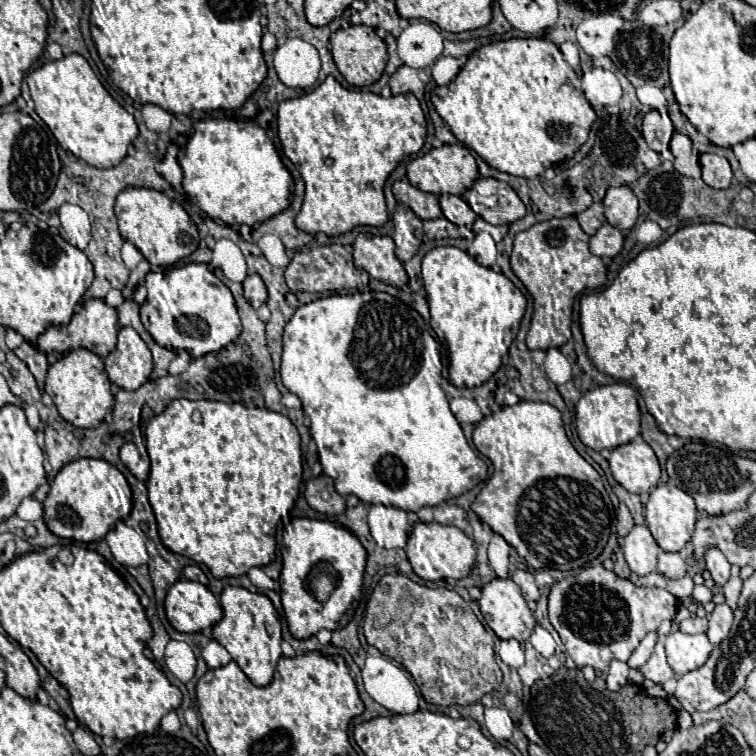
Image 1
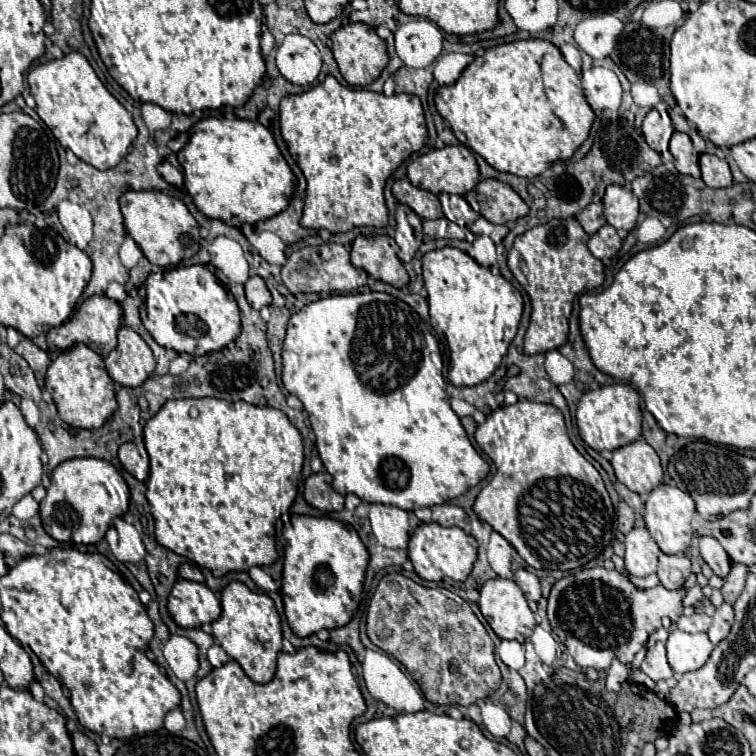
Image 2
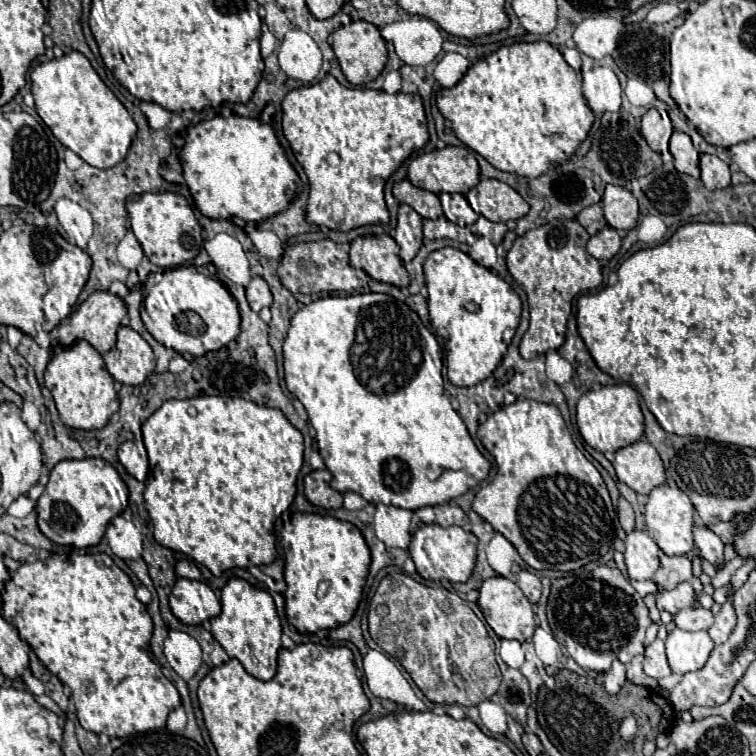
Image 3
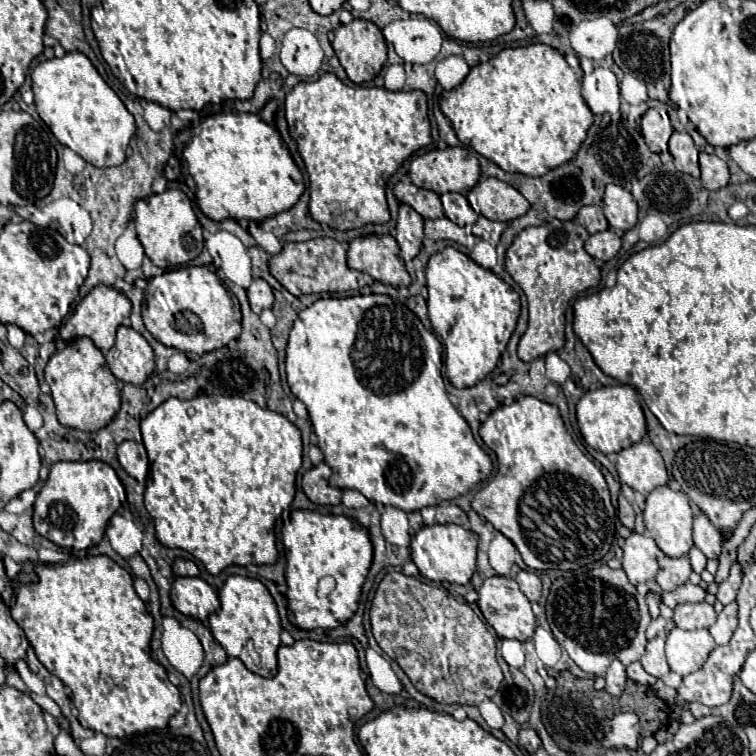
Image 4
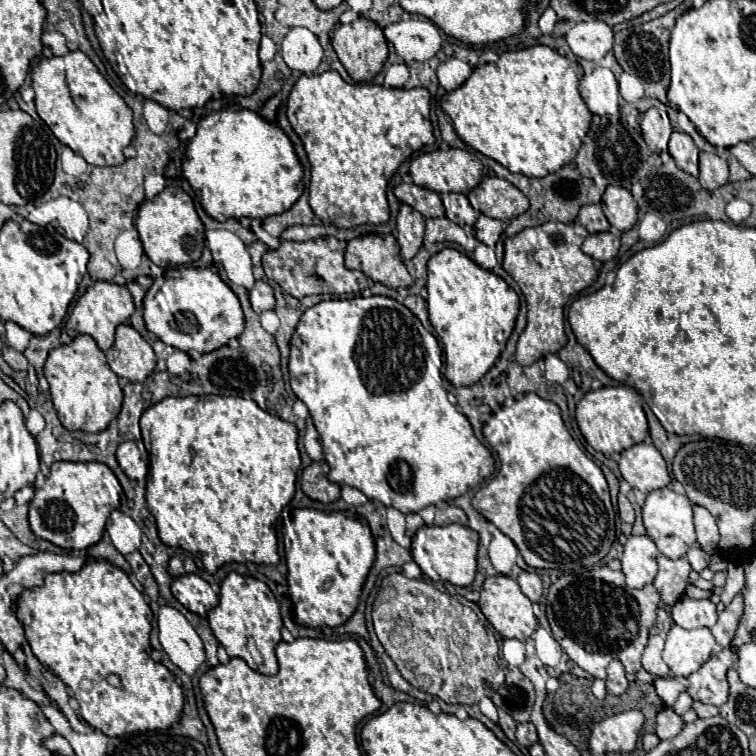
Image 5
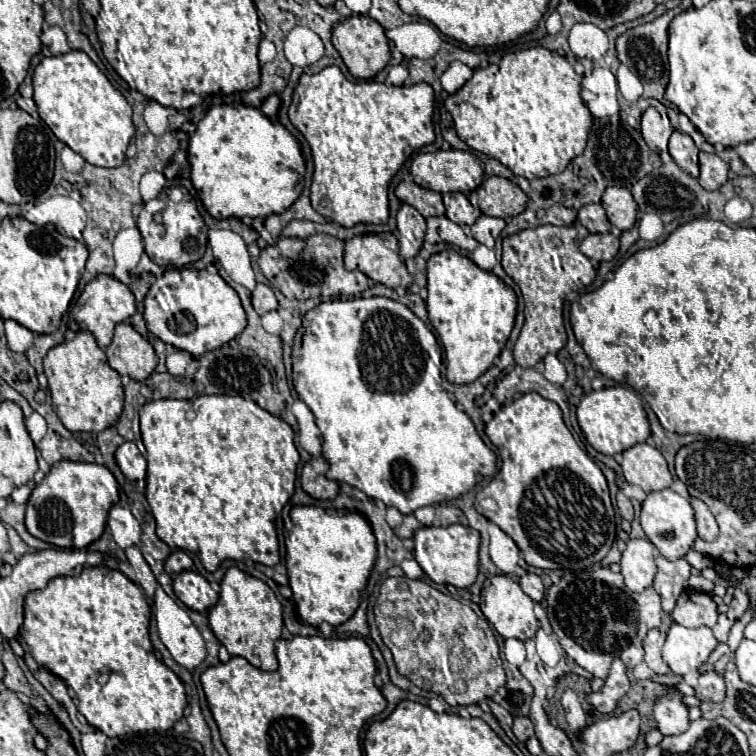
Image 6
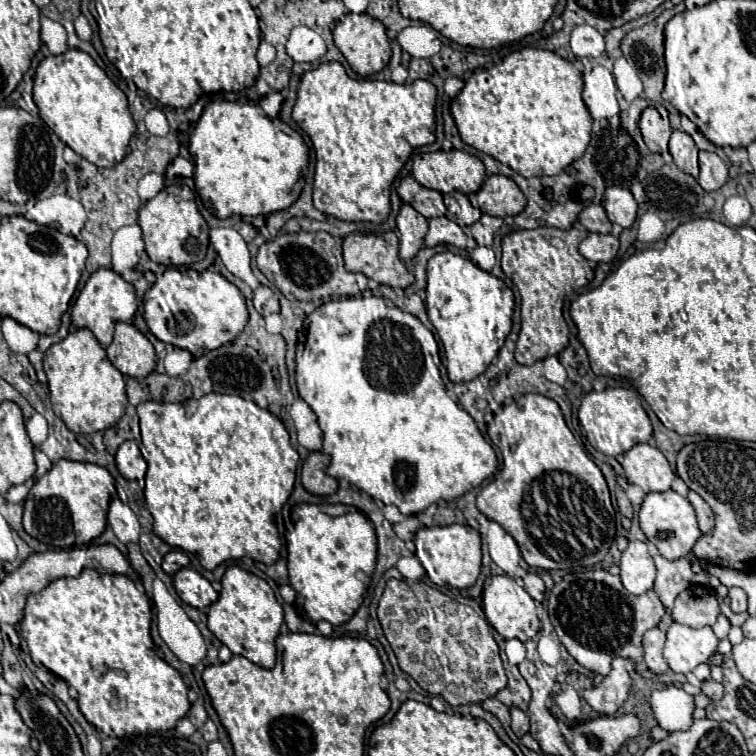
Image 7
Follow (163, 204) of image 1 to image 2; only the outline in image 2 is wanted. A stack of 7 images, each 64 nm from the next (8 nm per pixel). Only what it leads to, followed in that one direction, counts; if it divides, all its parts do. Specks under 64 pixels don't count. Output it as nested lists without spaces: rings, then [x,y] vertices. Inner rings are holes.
[[[130,190],[120,198],[128,236],[140,246],[144,256],[156,266],[176,266],[200,250],[200,226],[186,204],[174,196],[152,190]]]

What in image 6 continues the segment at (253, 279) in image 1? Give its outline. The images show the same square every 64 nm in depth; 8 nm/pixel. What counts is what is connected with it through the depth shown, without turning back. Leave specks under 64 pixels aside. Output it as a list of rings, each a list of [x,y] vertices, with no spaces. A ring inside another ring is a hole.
[[[258,284],[256,290],[252,292],[252,306],[260,316],[264,316],[266,312],[276,310],[278,308],[278,300],[276,300],[272,288],[266,286],[266,284]]]

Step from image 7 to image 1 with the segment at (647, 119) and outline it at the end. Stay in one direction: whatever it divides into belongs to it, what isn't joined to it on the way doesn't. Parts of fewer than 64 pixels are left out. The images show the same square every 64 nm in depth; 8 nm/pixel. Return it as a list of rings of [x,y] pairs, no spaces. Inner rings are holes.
[[[650,110],[644,116],[642,122],[642,136],[646,140],[646,144],[658,152],[662,156],[662,160],[672,160],[668,144],[670,144],[670,136],[674,132],[672,120],[668,116],[662,116],[658,110]]]

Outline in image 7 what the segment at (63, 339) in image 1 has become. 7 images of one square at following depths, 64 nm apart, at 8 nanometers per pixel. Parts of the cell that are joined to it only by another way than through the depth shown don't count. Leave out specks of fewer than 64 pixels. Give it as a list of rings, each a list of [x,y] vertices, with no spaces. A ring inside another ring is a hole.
[[[100,268],[88,278],[84,290],[78,294],[78,298],[72,306],[72,324],[76,328],[92,330],[94,336],[98,338],[98,342],[106,348],[112,342],[116,322],[130,320],[136,314],[136,308],[138,308],[138,300],[136,300],[134,286],[130,282],[126,282],[118,272],[114,272],[110,268]]]

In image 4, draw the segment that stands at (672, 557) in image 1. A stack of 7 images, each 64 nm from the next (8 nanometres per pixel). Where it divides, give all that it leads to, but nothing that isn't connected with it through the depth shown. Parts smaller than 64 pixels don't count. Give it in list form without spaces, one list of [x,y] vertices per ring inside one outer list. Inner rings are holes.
[[[660,552],[658,564],[660,564],[660,572],[656,576],[656,584],[662,588],[662,592],[674,592],[678,586],[688,582],[688,576],[692,572],[688,556],[670,558]]]

